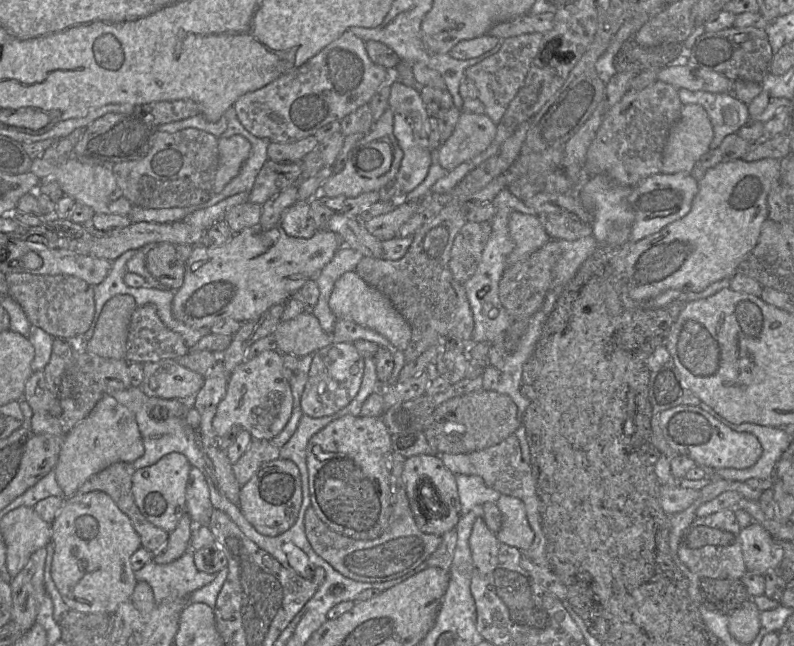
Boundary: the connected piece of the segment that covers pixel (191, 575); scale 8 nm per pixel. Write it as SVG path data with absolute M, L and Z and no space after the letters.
M189 549L168 564L152 561L135 571L138 582L146 581L152 587L156 604L167 599L188 598L192 592L214 580L215 574L201 572L196 568L193 552Z

